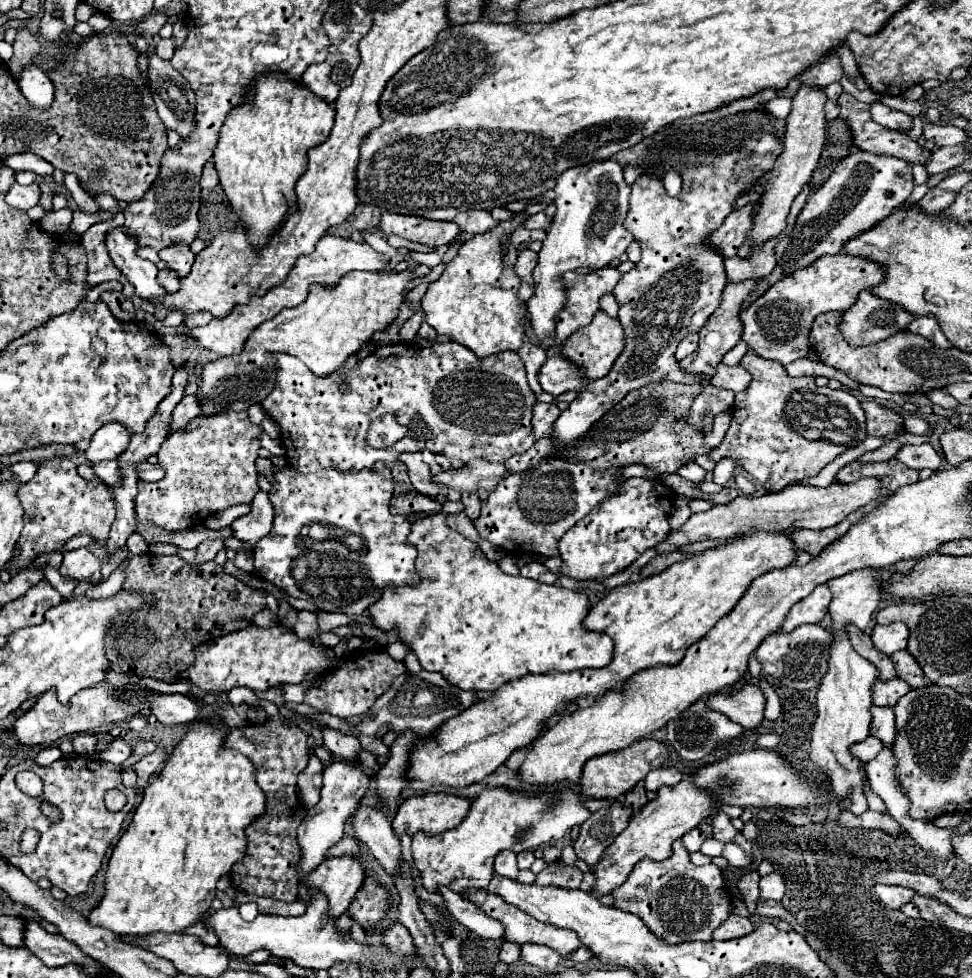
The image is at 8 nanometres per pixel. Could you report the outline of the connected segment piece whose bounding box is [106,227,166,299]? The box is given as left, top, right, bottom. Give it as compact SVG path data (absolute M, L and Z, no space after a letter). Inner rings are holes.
M114 227L106 233L106 247L114 265L130 279L136 287L136 295L142 299L162 297L166 291L156 283L158 269L154 263L136 255L136 237L128 235L124 227Z

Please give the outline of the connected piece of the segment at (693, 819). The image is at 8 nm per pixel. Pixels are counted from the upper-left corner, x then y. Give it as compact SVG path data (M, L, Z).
M688 775L684 781L680 781L672 789L660 789L658 799L644 805L644 809L630 819L628 827L602 853L602 859L596 863L596 869L592 869L596 883L592 885L590 893L594 893L596 897L612 893L616 887L620 887L628 879L634 865L642 859L652 859L652 861L668 859L672 851L672 841L696 829L698 823L712 813L714 803L716 801L710 793L702 793L700 789L692 785L692 775Z

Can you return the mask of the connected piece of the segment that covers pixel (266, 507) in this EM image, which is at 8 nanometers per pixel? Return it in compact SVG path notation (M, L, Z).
M258 491L251 503L248 515L236 519L230 527L238 541L242 541L248 549L254 549L256 541L264 537L272 529L274 509L269 500L268 493Z

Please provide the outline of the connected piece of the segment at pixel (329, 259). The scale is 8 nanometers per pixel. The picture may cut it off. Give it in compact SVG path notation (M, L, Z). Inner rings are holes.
M324 235L318 243L316 249L310 255L300 255L294 263L294 267L290 269L286 281L274 289L270 289L264 297L254 295L250 299L250 305L238 305L232 309L232 313L224 319L212 319L208 325L196 327L192 329L192 337L206 349L214 351L216 355L238 355L246 343L246 339L250 337L250 333L262 325L264 321L272 319L274 315L278 315L282 309L286 307L296 307L300 303L306 301L308 289L310 285L318 283L322 287L334 287L340 283L340 277L344 277L346 273L360 269L360 271L382 271L386 269L386 265L390 263L390 257L384 253L374 251L368 243L356 243L352 239L344 239L338 235Z

